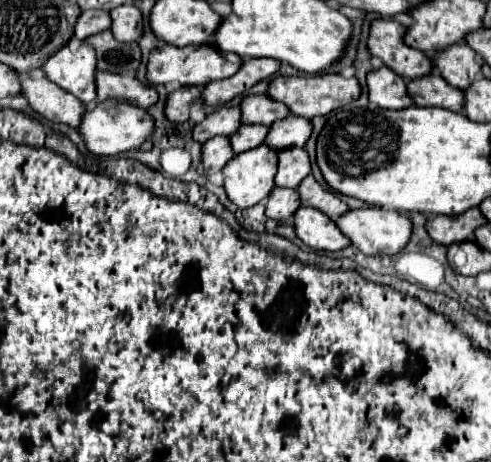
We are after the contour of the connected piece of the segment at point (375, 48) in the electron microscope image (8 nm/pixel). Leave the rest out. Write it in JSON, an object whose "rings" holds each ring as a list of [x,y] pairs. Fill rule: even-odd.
{"rings":[[[378,18],[372,22],[368,48],[372,56],[384,60],[388,68],[398,72],[406,82],[416,80],[432,72],[434,62],[404,42],[406,28],[396,20]]]}

